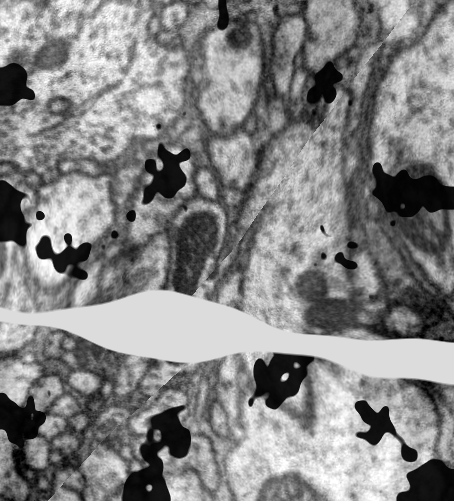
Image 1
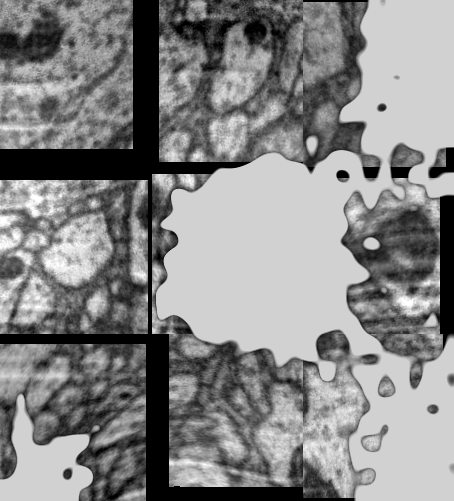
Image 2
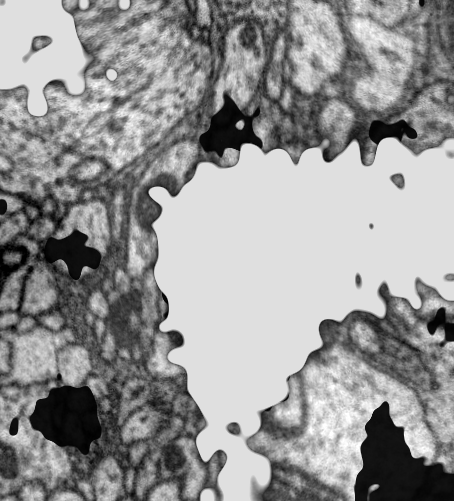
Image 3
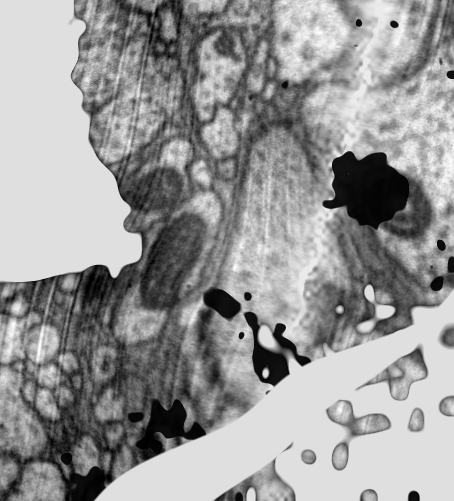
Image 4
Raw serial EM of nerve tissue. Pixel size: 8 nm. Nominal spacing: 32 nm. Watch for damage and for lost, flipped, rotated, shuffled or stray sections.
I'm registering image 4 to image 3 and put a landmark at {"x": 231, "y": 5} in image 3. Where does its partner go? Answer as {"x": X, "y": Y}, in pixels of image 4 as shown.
{"x": 203, "y": 16}

